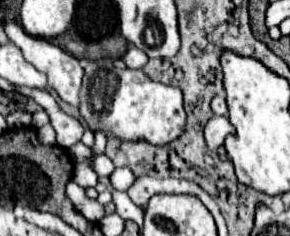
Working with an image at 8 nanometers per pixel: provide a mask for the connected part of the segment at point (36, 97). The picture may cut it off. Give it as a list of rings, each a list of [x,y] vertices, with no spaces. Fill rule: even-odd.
[[[19,87],[19,91],[23,97],[27,97],[27,99],[31,97],[39,107],[45,109],[45,113],[51,119],[51,125],[57,129],[57,143],[59,145],[69,147],[75,141],[81,140],[85,127],[77,119],[63,113],[63,109],[59,107],[57,99],[51,93],[45,93],[41,89],[27,89],[27,87]]]

